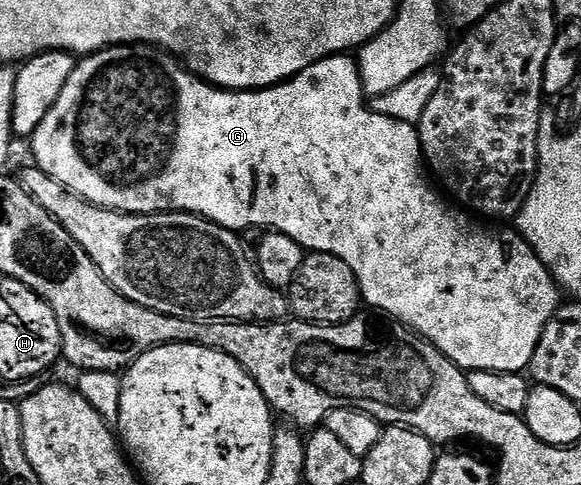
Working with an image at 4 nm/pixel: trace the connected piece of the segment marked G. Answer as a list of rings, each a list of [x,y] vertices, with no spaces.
[[[120,43],[117,47],[106,47],[104,51],[82,56],[76,62],[73,77],[69,77],[65,89],[61,89],[57,105],[53,105],[53,109],[49,109],[49,114],[45,116],[45,121],[37,125],[29,143],[32,153],[35,154],[34,166],[49,173],[53,181],[61,181],[65,189],[77,193],[85,201],[98,207],[110,211],[124,211],[130,215],[162,215],[164,211],[187,211],[190,215],[200,215],[236,233],[244,233],[243,231],[250,227],[279,231],[293,237],[293,241],[297,241],[304,252],[320,251],[341,257],[341,261],[345,261],[345,265],[353,269],[359,282],[362,302],[371,306],[368,308],[395,319],[398,323],[404,323],[416,335],[435,346],[444,357],[462,367],[464,372],[526,372],[530,368],[537,341],[541,341],[543,327],[561,306],[559,284],[547,271],[547,266],[535,256],[535,250],[523,240],[518,230],[511,228],[510,231],[507,228],[510,226],[488,225],[483,221],[471,223],[470,214],[459,215],[458,206],[450,207],[431,188],[432,180],[425,170],[416,124],[402,123],[371,110],[363,94],[363,78],[359,76],[359,64],[347,53],[330,55],[328,59],[317,61],[301,74],[293,76],[285,83],[277,83],[274,87],[264,87],[258,91],[224,91],[222,87],[215,87],[200,79],[190,67],[162,47],[153,47],[149,43]]]

